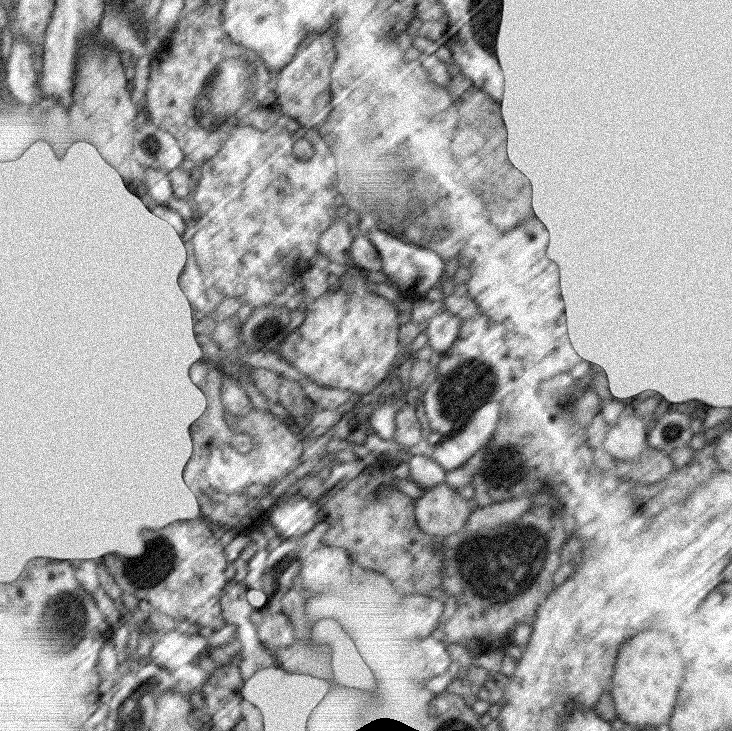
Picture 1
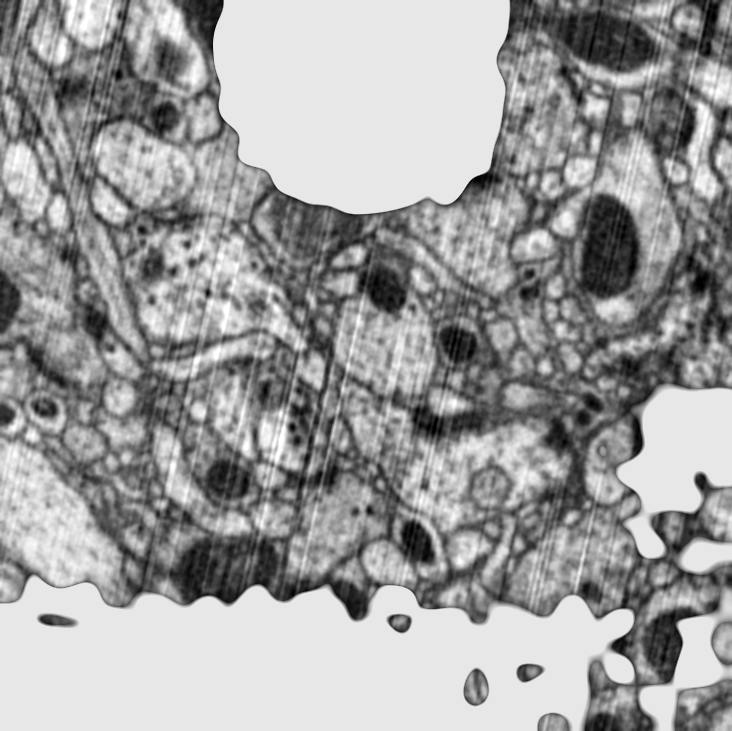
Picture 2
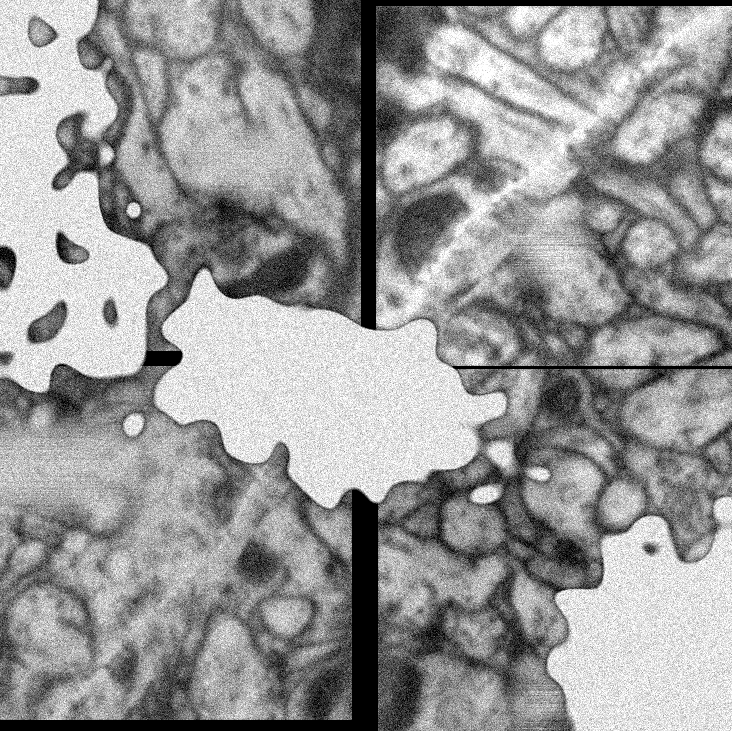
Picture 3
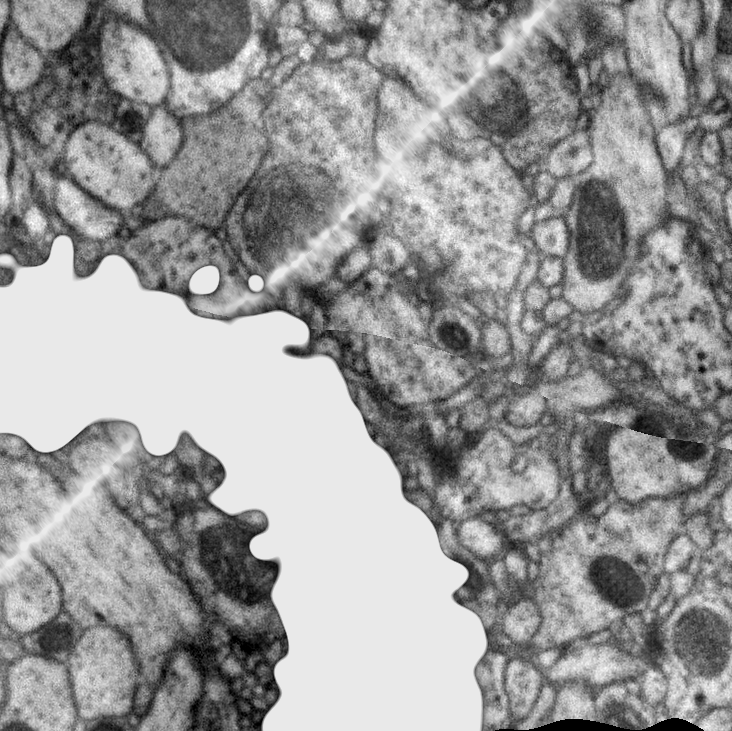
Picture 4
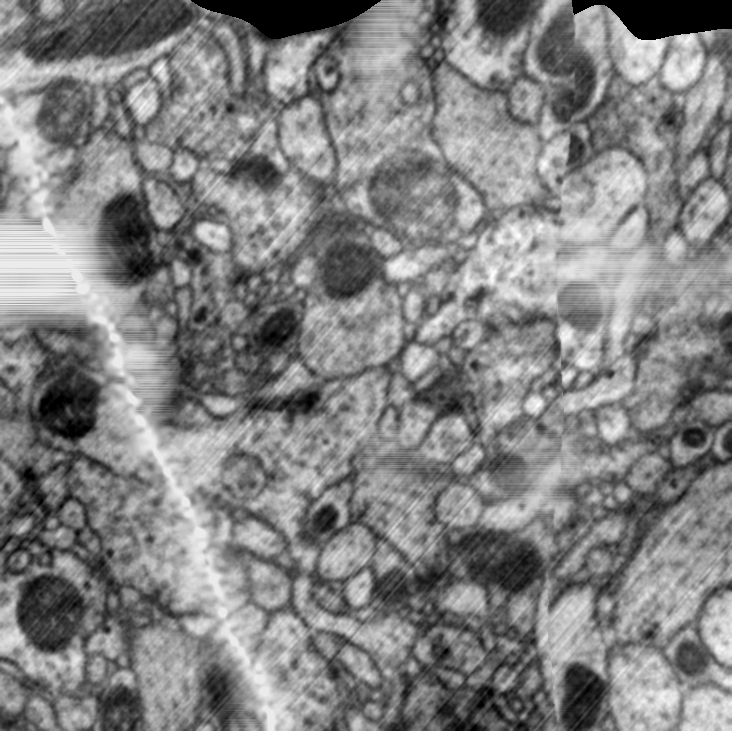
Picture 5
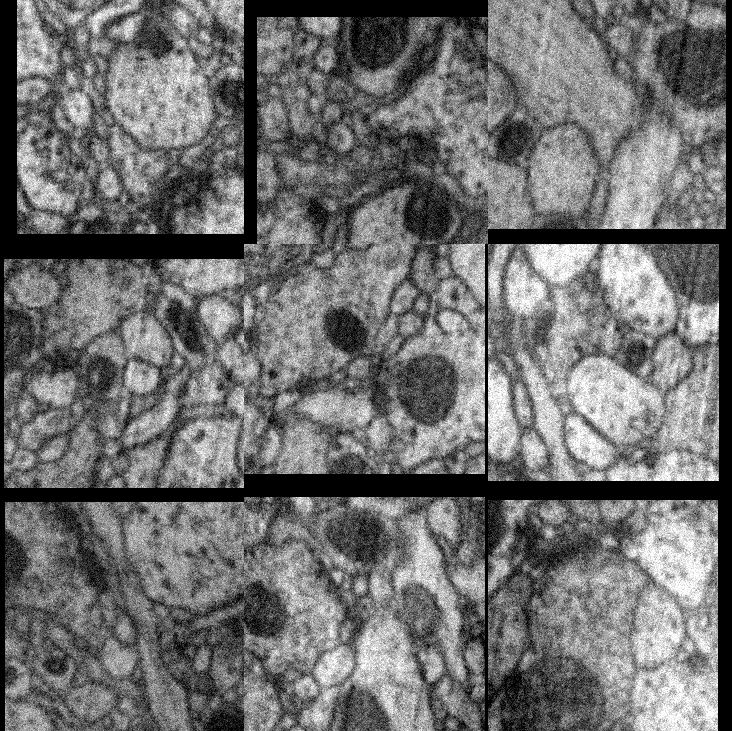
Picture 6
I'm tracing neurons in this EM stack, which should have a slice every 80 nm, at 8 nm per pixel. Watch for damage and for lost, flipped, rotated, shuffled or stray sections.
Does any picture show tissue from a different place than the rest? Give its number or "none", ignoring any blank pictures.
3

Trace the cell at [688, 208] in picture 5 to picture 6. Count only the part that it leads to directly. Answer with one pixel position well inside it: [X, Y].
[499, 432]

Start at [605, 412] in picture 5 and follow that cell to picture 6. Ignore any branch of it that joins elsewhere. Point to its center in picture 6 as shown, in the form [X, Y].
[121, 661]

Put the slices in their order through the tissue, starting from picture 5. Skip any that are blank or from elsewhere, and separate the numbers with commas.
5, 2, 6, 4, 1

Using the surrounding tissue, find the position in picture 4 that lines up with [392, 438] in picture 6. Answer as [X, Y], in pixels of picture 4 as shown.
[668, 691]

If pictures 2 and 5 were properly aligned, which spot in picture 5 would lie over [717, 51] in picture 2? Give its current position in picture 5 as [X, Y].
[17, 39]

